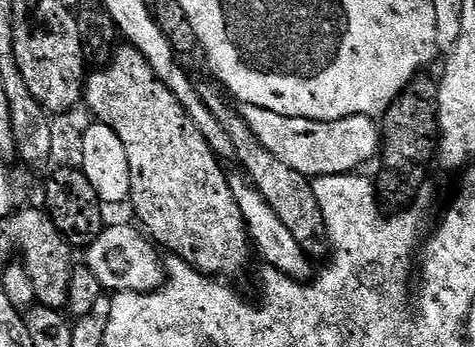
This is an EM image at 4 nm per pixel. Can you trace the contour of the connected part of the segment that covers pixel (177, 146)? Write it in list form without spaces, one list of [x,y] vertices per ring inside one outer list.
[[[130,46],[116,47],[110,62],[103,67],[96,67],[86,77],[85,108],[86,104],[95,115],[92,117],[98,123],[112,128],[117,138],[121,138],[121,146],[125,146],[125,158],[129,158],[131,175],[129,204],[135,207],[135,216],[146,235],[160,249],[168,248],[172,257],[195,265],[208,276],[231,278],[227,276],[241,271],[247,259],[253,256],[253,245],[245,218],[237,206],[237,198],[233,198],[233,190],[227,181],[228,173],[223,172],[219,165],[222,164],[220,157],[215,155],[209,142],[205,142],[205,134],[197,130],[193,118],[189,118],[181,102],[177,102],[173,90],[161,82],[153,66],[145,62],[142,54]]]

